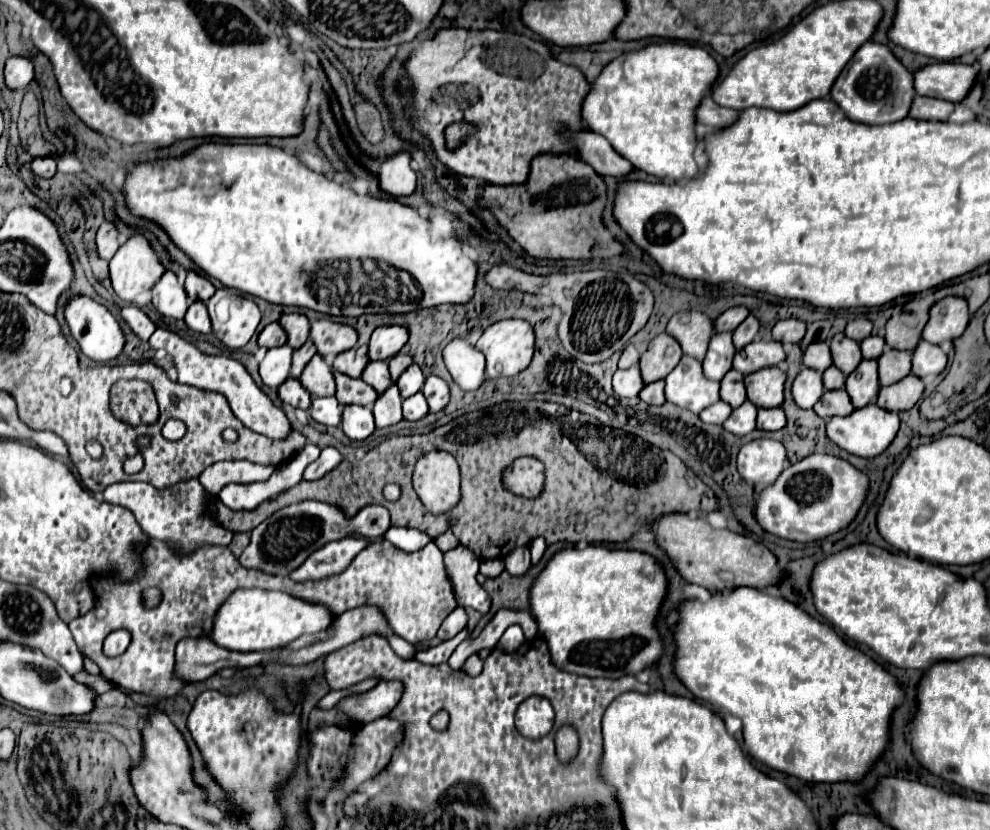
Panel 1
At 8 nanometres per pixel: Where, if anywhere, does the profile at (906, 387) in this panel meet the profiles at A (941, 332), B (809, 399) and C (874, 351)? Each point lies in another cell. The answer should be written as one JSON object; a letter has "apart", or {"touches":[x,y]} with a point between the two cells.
{"A":"apart","B":"apart","C":"apart"}

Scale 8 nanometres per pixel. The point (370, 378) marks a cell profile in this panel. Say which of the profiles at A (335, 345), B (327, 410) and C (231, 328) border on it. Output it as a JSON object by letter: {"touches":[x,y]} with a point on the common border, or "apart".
{"A":"apart","B":"apart","C":"apart"}

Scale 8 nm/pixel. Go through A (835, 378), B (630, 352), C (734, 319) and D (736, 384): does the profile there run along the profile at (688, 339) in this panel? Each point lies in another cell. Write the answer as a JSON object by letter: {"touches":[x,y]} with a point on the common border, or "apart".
{"A":"apart","B":"apart","C":{"touches":[712,326]},"D":"apart"}

